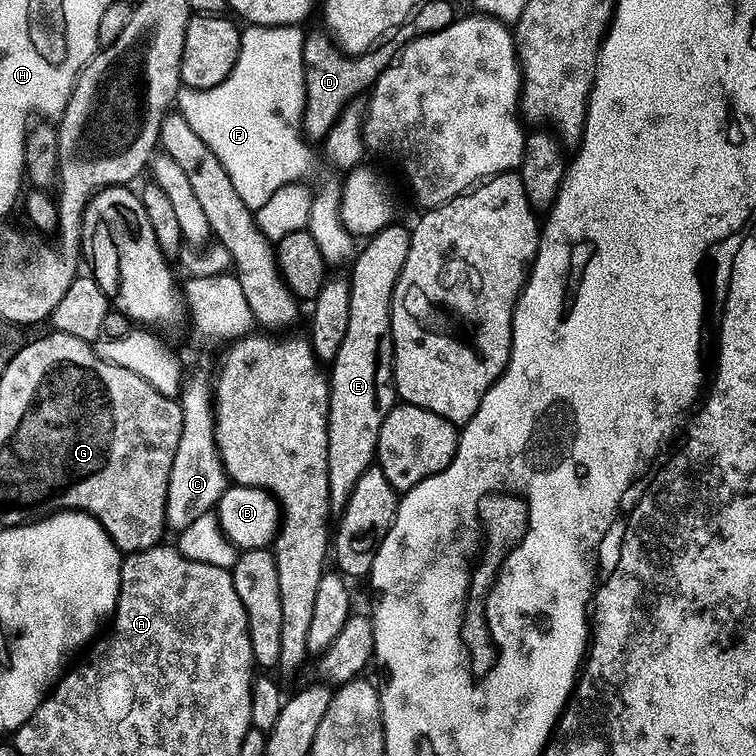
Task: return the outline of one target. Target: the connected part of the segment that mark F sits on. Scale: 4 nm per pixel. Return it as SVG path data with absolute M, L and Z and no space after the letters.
M248 26L240 33L240 49L238 50L238 62L234 62L234 70L230 70L230 74L222 82L218 82L218 86L213 88L185 88L181 87L179 94L176 96L175 107L186 118L186 122L190 122L190 126L194 126L194 134L198 134L198 138L202 138L202 142L206 142L206 146L210 146L210 150L214 150L214 154L218 154L218 162L222 162L222 166L226 166L226 174L230 174L230 182L234 182L234 190L238 190L238 198L242 198L242 202L246 202L246 206L253 210L260 208L262 202L266 202L266 198L270 198L272 194L282 186L294 184L305 179L304 175L312 168L312 152L309 141L302 135L300 127L300 119L304 113L304 63L302 62L302 46L306 35L305 29L300 26Z

